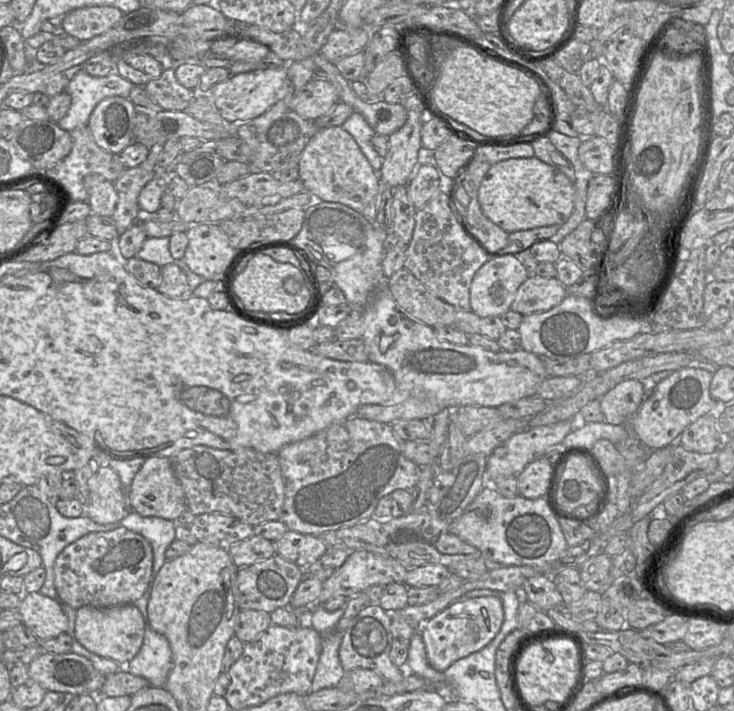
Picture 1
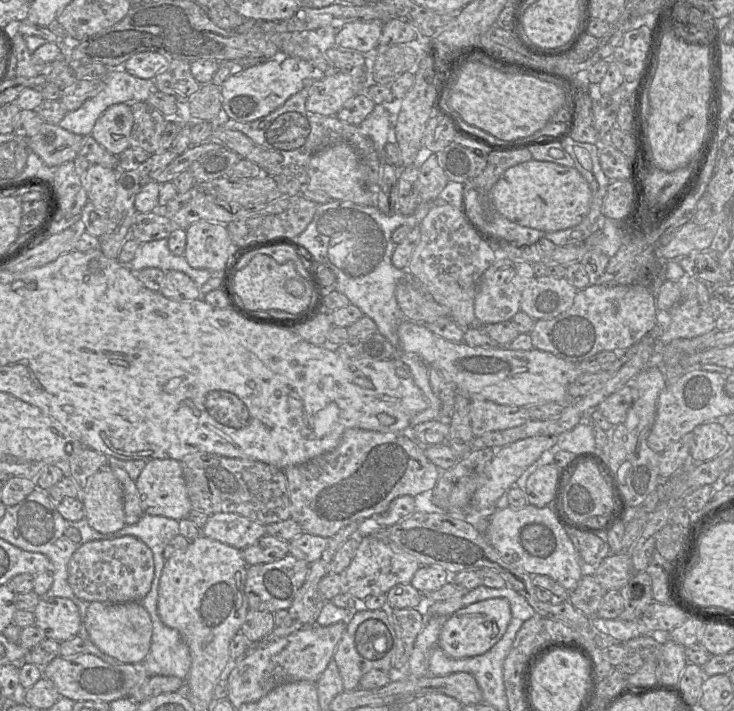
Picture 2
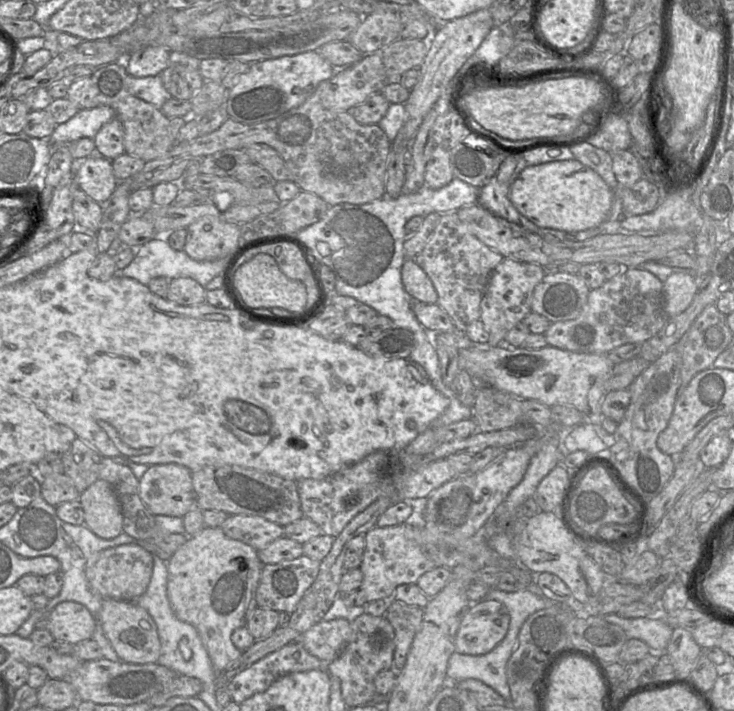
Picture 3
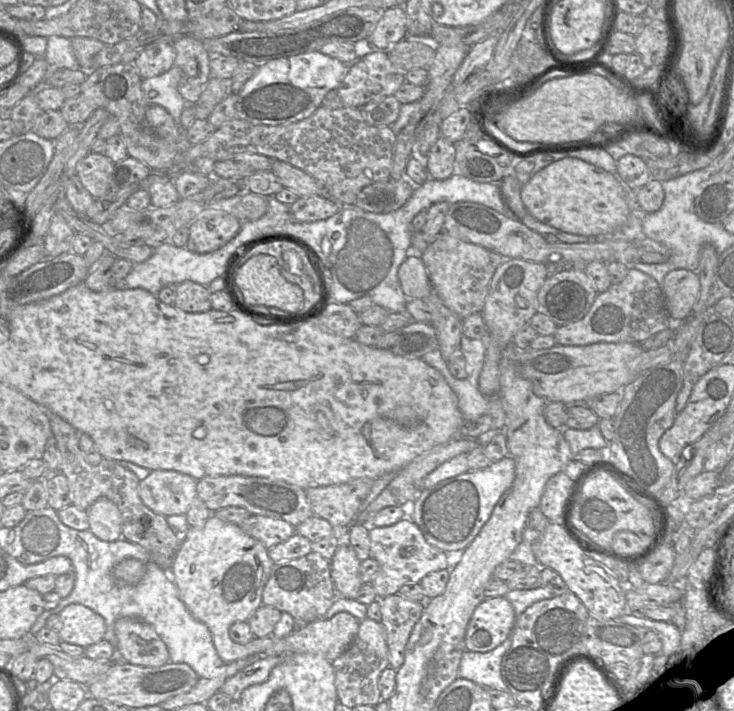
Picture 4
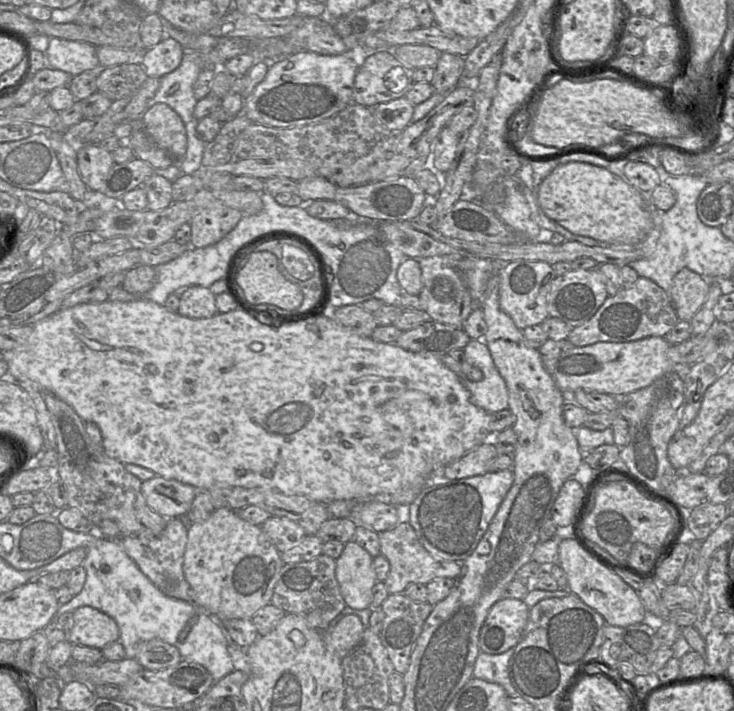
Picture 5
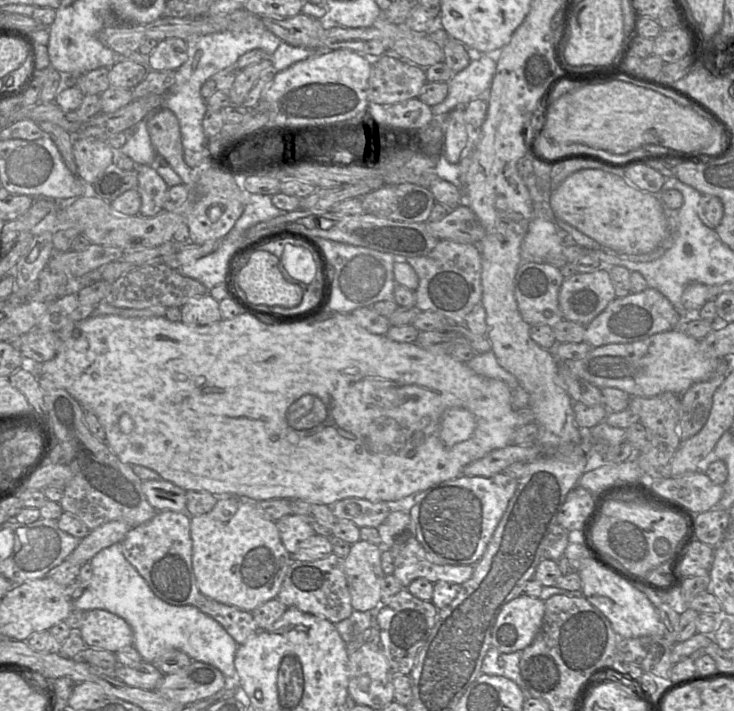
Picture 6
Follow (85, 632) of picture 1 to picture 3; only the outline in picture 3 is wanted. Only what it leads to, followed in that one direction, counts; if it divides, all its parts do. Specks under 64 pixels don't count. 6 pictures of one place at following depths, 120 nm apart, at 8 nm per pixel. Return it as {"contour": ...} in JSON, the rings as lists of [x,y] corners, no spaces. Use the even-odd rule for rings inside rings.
{"contour":[[[102,598],[99,620],[106,637],[122,662],[157,663],[161,650],[157,626],[149,612],[135,601]]]}

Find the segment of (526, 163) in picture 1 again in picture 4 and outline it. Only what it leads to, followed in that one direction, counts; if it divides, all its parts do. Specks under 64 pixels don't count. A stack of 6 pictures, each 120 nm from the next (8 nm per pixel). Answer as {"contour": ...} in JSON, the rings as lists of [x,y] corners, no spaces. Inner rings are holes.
{"contour":[[[578,158],[551,163],[521,186],[522,203],[534,218],[560,231],[583,236],[610,233],[627,222],[628,204],[613,174]]]}

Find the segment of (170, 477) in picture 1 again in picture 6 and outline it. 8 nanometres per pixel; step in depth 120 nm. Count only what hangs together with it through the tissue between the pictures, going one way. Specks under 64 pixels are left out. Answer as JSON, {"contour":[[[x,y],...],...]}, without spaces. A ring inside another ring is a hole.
{"contour":[[[145,480],[142,490],[148,502],[156,511],[185,512],[187,504],[187,491],[174,483],[160,480]]]}

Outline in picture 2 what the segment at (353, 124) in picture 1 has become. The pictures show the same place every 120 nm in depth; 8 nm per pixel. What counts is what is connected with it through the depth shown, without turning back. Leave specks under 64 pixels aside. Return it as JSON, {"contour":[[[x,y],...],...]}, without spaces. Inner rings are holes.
{"contour":[[[401,100],[392,103],[375,105],[374,110],[358,126],[360,131],[372,139],[375,148],[382,158],[382,168],[387,162],[385,146],[388,143],[389,132],[396,126]]]}

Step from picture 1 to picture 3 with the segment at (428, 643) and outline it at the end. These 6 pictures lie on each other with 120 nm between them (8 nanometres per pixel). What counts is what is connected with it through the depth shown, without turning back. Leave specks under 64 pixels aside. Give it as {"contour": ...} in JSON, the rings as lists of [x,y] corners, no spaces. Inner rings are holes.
{"contour":[[[480,600],[471,603],[456,634],[456,652],[468,655],[490,652],[504,639],[509,624],[509,611],[500,601]]]}

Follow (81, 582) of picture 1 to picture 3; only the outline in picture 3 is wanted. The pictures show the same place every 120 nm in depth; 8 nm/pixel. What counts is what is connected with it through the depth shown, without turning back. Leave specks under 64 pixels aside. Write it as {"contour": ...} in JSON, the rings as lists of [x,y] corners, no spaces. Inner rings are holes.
{"contour":[[[123,544],[92,555],[87,560],[85,574],[95,595],[119,601],[136,601],[147,590],[153,565],[153,555],[149,551],[137,544]]]}

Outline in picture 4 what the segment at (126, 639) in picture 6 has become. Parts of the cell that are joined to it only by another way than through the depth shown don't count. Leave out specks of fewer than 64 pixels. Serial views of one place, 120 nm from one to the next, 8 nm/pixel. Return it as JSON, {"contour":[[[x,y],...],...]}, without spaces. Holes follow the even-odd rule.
{"contour":[[[70,604],[59,613],[62,628],[58,631],[64,642],[83,648],[103,640],[106,632],[104,618],[82,604]]]}

